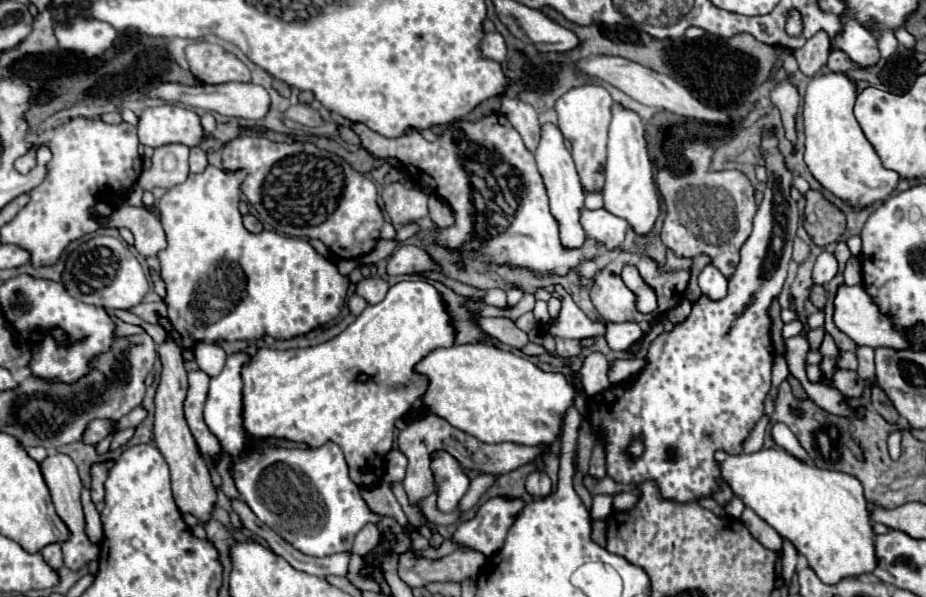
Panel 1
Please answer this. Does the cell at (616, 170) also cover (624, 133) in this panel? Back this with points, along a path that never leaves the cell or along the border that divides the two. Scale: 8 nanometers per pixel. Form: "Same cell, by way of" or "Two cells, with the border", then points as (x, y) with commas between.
Same cell, by way of (616, 150)

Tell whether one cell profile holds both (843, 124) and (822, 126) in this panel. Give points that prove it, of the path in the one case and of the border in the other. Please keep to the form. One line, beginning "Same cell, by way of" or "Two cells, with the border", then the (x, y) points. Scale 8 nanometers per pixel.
Same cell, by way of (832, 124)

